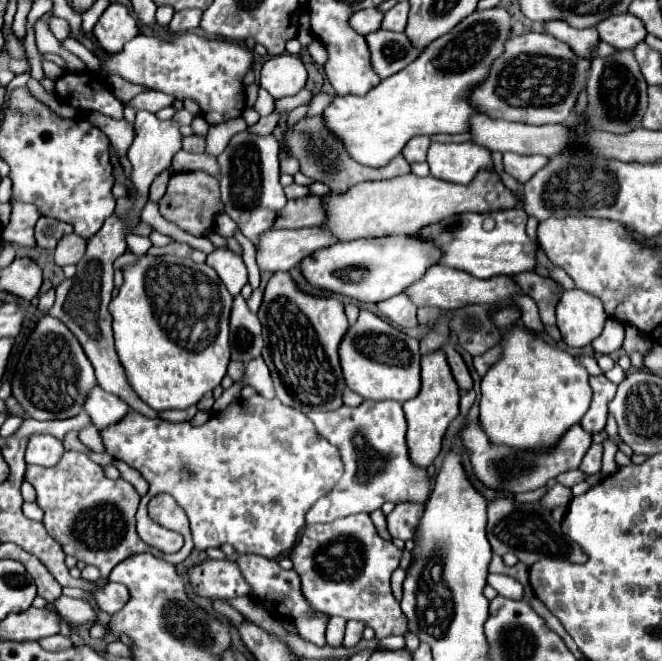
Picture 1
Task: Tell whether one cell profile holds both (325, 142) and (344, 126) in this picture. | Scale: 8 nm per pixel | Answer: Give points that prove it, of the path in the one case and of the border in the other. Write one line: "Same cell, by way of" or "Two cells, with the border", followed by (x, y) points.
Two cells, with the border (323, 114), (329, 131), (334, 136), (337, 136), (338, 140), (342, 141), (342, 144), (346, 147), (346, 152), (349, 152), (351, 157)

